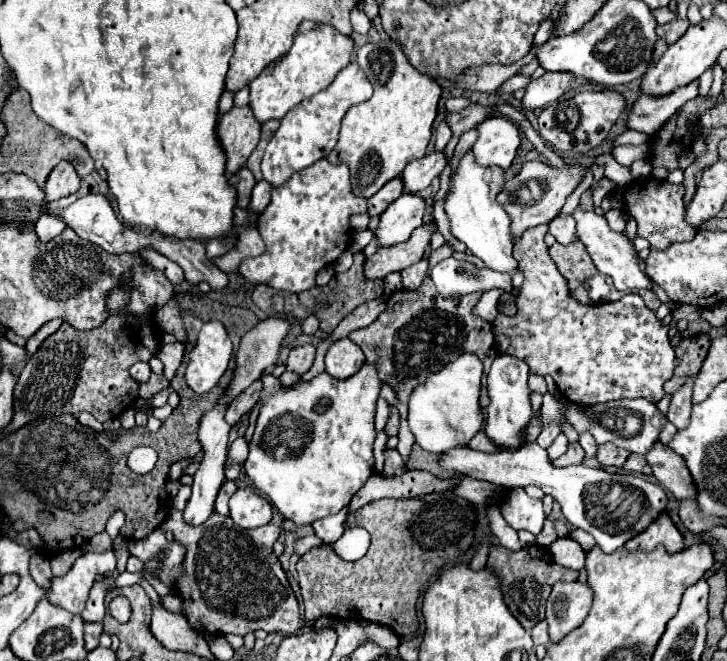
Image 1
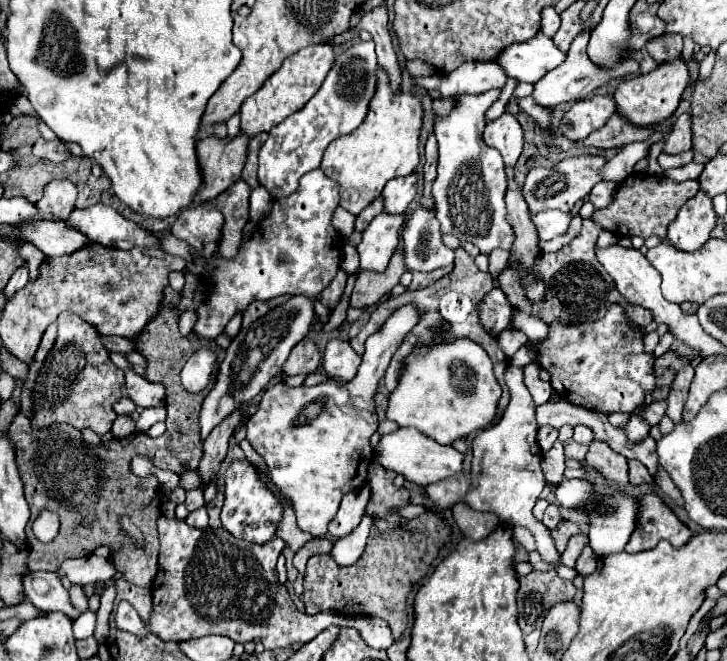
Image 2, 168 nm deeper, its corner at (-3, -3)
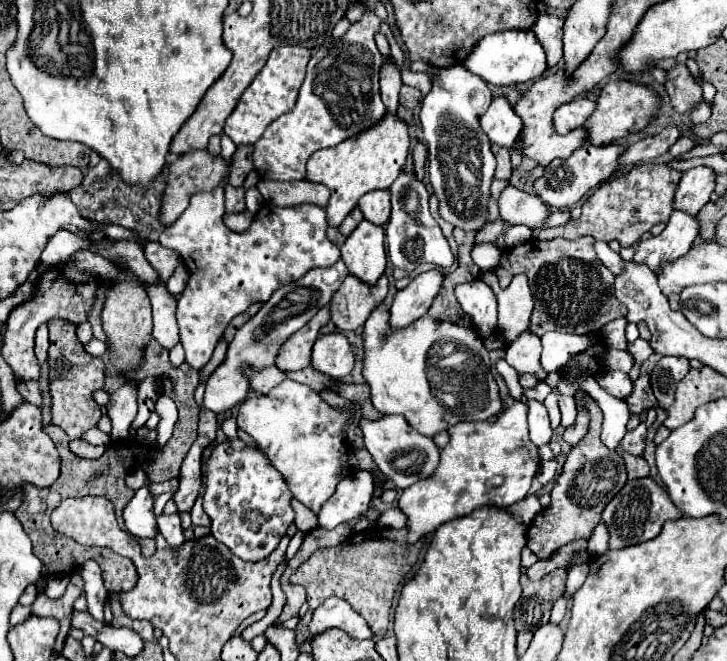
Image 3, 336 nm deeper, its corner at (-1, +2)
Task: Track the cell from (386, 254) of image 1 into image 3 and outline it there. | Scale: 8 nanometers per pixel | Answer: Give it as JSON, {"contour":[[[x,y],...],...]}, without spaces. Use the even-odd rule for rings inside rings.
{"contour":[[[383,274],[377,284],[365,284],[347,276],[331,300],[331,322],[341,330],[357,330],[385,296],[387,274]]]}

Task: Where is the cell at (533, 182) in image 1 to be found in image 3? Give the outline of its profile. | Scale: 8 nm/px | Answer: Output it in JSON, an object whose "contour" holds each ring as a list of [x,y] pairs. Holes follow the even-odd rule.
{"contour":[[[607,144],[607,146],[583,146],[581,150],[575,150],[573,156],[569,156],[567,160],[553,160],[541,178],[537,178],[533,182],[533,190],[535,196],[541,198],[541,202],[545,206],[555,206],[555,208],[569,208],[575,206],[591,188],[595,188],[597,184],[601,184],[603,180],[607,180],[617,168],[617,158],[619,154],[625,150],[625,146],[617,146],[617,144]]]}

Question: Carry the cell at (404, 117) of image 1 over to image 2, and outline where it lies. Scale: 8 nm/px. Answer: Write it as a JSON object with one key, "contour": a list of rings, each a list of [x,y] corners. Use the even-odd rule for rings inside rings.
{"contour":[[[379,67],[377,91],[371,99],[367,119],[349,135],[335,139],[325,149],[321,159],[321,171],[339,185],[339,205],[359,215],[371,201],[379,197],[379,191],[389,179],[411,175],[419,163],[419,129],[421,129],[421,101],[413,93],[391,93],[387,87],[387,75]]]}

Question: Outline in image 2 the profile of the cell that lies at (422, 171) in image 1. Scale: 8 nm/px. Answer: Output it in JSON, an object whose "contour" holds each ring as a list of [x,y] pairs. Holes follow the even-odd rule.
{"contour":[[[407,175],[407,177],[399,177],[399,179],[391,179],[383,191],[383,205],[385,205],[385,213],[389,215],[397,215],[403,213],[407,209],[407,205],[411,203],[411,199],[417,195],[417,175]]]}

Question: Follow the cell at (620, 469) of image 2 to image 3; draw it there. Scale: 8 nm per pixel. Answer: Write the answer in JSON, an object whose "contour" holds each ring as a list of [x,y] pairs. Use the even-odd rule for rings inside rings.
{"contour":[[[577,390],[575,402],[581,402],[583,408],[589,412],[591,424],[585,438],[569,452],[563,472],[551,492],[551,504],[535,516],[527,530],[527,546],[537,554],[537,558],[549,558],[559,546],[575,538],[589,538],[593,528],[601,520],[603,508],[627,482],[623,456],[615,450],[609,450],[599,438],[603,420],[599,404],[585,390]]]}

